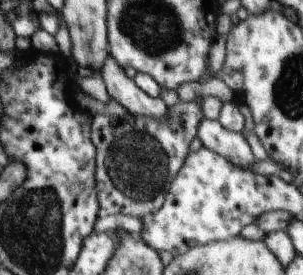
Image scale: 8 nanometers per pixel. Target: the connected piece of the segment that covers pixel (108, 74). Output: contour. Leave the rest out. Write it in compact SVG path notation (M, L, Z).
M114 57L106 59L102 77L110 98L121 103L129 114L154 117L159 122L168 116L169 107L166 102L143 91Z

